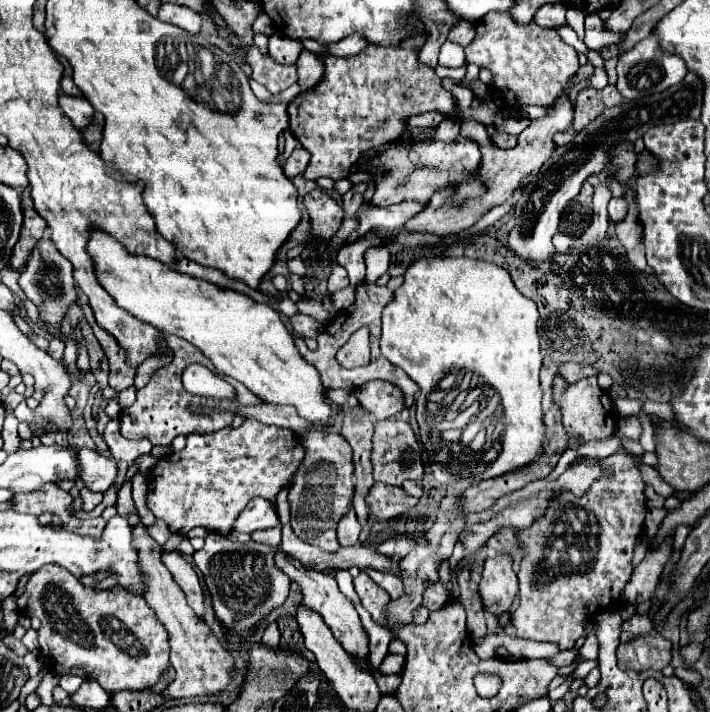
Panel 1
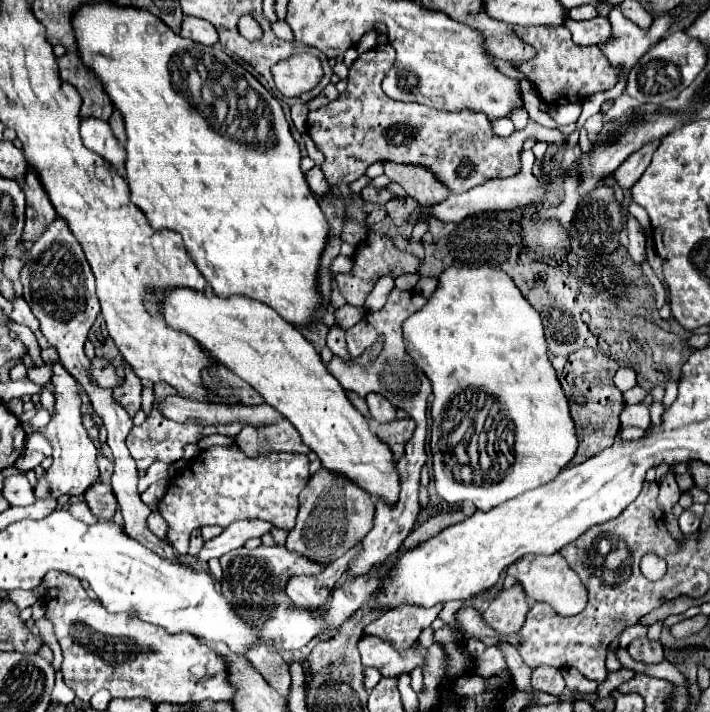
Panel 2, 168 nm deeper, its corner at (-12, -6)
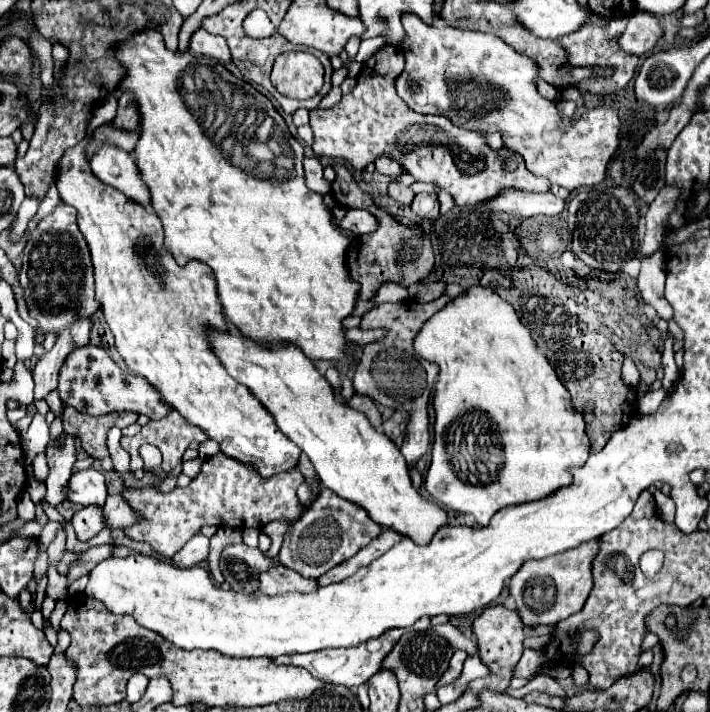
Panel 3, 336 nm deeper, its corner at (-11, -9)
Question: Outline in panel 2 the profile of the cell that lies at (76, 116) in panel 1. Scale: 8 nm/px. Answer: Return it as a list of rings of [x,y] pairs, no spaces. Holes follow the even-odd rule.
[[[88,118],[80,122],[80,134],[84,140],[84,146],[106,158],[116,170],[124,170],[124,148],[114,138],[108,122]]]

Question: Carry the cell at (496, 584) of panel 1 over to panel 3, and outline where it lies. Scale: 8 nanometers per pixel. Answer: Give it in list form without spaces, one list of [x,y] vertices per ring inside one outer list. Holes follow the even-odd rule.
[[[495,605],[483,611],[483,615],[479,615],[473,621],[473,633],[477,637],[477,645],[479,645],[479,659],[483,661],[483,665],[489,667],[489,675],[481,681],[485,683],[503,683],[503,691],[507,691],[509,681],[513,677],[513,669],[515,663],[519,663],[521,653],[523,653],[523,623],[517,615],[517,611],[509,611],[503,605]]]

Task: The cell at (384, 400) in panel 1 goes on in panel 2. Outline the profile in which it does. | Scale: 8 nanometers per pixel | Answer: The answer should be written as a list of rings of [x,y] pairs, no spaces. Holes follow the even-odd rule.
[[[368,394],[368,396],[366,396],[366,404],[368,404],[368,408],[370,408],[372,418],[374,418],[378,424],[396,420],[396,406],[392,406],[388,400],[384,400],[384,396],[380,396],[380,394]]]

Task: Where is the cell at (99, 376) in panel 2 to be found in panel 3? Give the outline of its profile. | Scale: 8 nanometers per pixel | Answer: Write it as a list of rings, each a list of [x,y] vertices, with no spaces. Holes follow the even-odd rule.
[[[93,345],[79,347],[71,351],[71,355],[67,355],[63,367],[59,369],[57,393],[65,405],[71,405],[79,413],[95,417],[113,411],[135,411],[151,419],[161,419],[169,413],[169,407],[161,403],[159,391],[155,391],[155,387],[151,387],[147,379],[131,373],[129,369],[121,369],[103,349]]]

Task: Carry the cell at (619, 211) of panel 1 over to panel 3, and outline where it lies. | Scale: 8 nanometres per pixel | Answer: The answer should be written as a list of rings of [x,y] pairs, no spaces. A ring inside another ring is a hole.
[[[653,253],[651,257],[641,257],[641,273],[637,279],[639,293],[645,303],[649,303],[657,315],[665,321],[673,317],[673,307],[667,303],[663,297],[663,285],[665,285],[665,255],[663,253]]]

